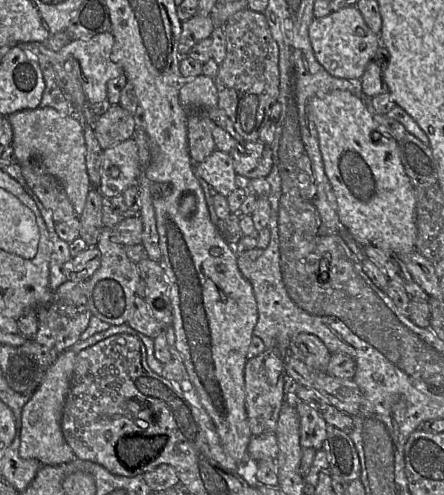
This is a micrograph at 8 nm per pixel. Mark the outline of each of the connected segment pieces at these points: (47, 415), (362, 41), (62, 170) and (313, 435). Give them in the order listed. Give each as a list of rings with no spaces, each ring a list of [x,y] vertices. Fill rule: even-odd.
[[[62,352],[47,370],[40,386],[22,410],[19,455],[24,459],[37,459],[43,466],[61,465],[76,459],[62,432],[62,415],[73,376],[76,355]]]
[[[355,5],[332,11],[326,16],[315,18],[309,26],[309,39],[317,61],[332,76],[359,81],[367,64],[381,45],[379,34],[375,34],[365,23]]]
[[[52,107],[16,111],[7,118],[13,131],[11,146],[16,161],[38,160],[47,172],[60,181],[76,216],[80,216],[92,187],[86,168],[84,122],[77,116],[62,114]]]
[[[295,400],[294,406],[300,418],[300,444],[302,448],[323,449],[327,438],[328,424],[324,418],[307,403]]]

